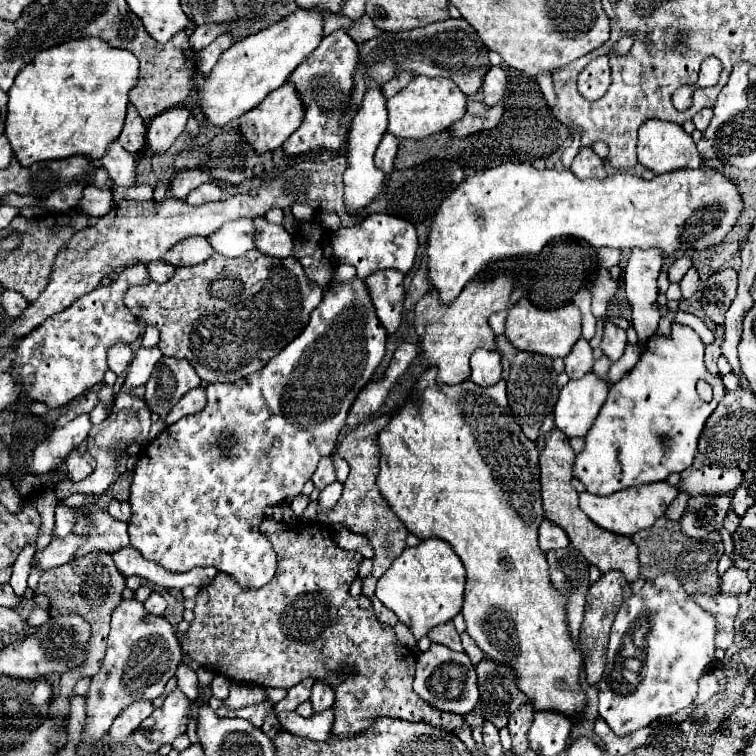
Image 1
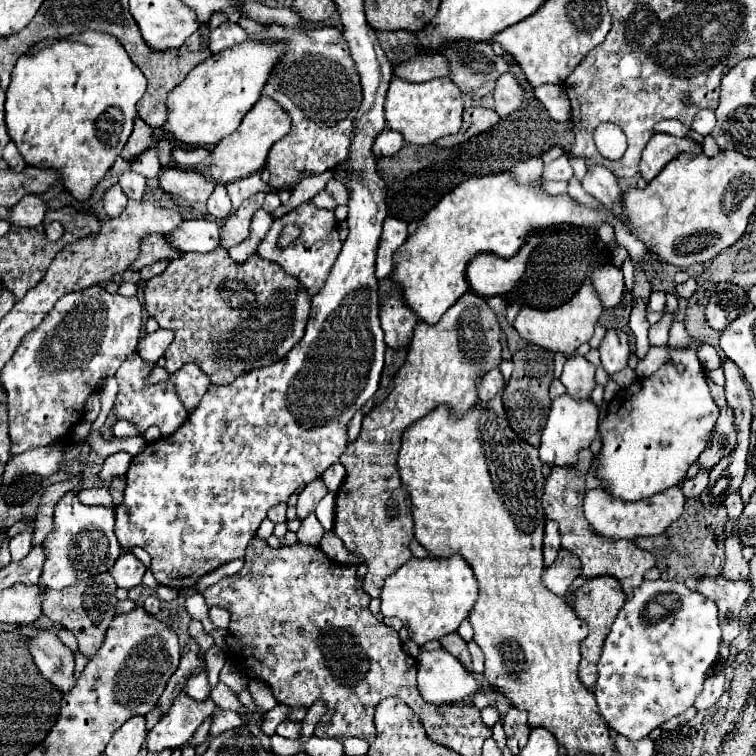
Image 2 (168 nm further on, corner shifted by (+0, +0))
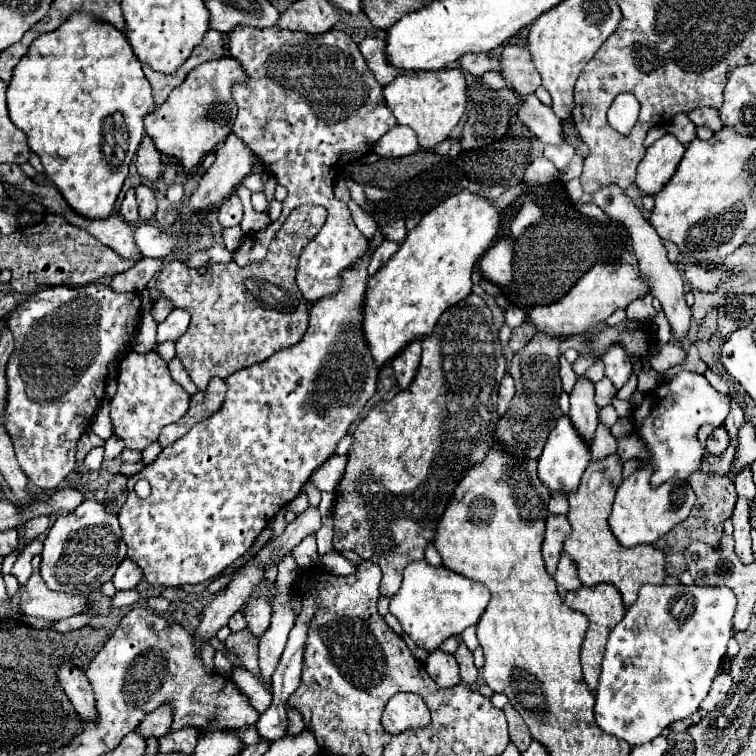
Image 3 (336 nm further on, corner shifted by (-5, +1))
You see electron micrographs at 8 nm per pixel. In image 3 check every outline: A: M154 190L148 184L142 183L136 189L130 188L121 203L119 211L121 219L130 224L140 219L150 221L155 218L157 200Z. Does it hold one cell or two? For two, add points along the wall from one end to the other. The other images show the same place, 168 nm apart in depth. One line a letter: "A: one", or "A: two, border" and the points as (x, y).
A: two, border (134, 189), (137, 204), (139, 218)

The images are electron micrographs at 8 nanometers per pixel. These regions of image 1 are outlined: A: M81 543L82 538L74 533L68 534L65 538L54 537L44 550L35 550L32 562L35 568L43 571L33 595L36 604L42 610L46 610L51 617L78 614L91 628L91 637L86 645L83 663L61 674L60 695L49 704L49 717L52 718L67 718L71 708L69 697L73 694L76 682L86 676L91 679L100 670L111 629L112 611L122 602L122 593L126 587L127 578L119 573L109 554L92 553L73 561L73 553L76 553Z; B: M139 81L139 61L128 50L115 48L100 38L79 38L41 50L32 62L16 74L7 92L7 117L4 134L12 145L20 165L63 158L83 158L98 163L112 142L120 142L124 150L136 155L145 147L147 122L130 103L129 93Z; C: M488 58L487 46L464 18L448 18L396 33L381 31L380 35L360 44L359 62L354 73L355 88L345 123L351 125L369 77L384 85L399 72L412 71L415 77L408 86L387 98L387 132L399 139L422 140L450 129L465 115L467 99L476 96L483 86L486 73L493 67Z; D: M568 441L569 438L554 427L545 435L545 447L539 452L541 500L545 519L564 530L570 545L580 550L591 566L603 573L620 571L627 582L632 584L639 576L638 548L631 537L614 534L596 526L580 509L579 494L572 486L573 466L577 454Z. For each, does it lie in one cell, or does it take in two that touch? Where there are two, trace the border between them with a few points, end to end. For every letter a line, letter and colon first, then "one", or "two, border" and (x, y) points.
A: two, border (72, 561), (67, 561), (43, 571)
B: two, border (129, 102), (124, 122), (117, 141)
C: two, border (415, 75), (449, 77), (467, 98)
D: one

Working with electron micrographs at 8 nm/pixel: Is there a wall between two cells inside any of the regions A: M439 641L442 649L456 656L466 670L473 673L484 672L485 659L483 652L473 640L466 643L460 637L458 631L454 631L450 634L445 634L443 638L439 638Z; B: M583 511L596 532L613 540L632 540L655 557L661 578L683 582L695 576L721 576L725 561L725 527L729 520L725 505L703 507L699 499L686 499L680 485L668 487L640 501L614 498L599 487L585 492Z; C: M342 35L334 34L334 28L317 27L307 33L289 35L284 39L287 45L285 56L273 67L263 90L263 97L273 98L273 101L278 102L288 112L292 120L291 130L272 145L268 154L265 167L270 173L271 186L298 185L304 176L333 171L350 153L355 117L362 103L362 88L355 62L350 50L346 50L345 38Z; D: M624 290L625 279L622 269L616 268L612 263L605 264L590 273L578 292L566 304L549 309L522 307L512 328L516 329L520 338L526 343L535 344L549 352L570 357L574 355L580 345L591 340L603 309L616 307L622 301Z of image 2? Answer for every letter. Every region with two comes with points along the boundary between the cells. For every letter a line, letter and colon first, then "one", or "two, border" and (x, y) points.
A: two, border (467, 643), (466, 647), (470, 654), (471, 670)
B: two, border (686, 499), (683, 503), (682, 512), (661, 533), (651, 536), (638, 536), (632, 540)
C: one
D: two, border (588, 279), (595, 289), (597, 298), (603, 308)

